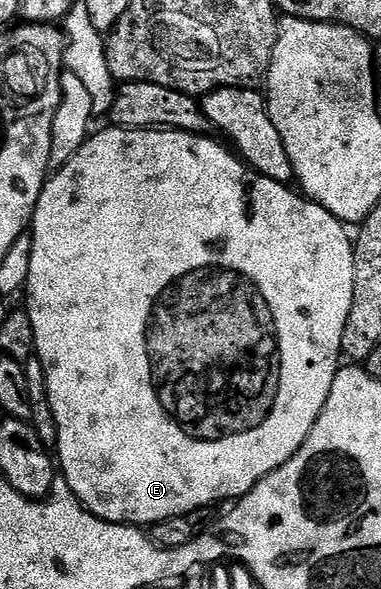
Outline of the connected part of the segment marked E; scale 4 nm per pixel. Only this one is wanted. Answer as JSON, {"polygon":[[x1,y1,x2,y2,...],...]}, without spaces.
{"polygon":[[108,126,105,132,89,135,83,146,61,168,55,169,44,181,44,189,38,198,30,221,32,253,30,254,30,274,26,285,28,305,26,311,30,322,34,322,34,342,36,343,35,359,42,362,44,381,48,391,48,404,54,414,56,423,55,455,58,457,58,468,62,479,74,490,81,504,111,524,130,524,133,526,151,526,166,518,174,518,182,514,190,514,199,508,212,508,215,500,235,502,245,496,262,478,269,476,278,466,282,466,306,442,318,414,322,414,322,406,326,406,326,398,330,394,330,386,334,386,334,378,338,365,342,360,342,330,346,330,348,308,352,304,352,283,354,282,354,247,353,237,349,229,334,214,330,214,321,204,293,190,289,185,279,184,270,178,252,171,235,151,229,150,219,139,211,140,208,134,194,132,174,132,159,128,117,128]]}

